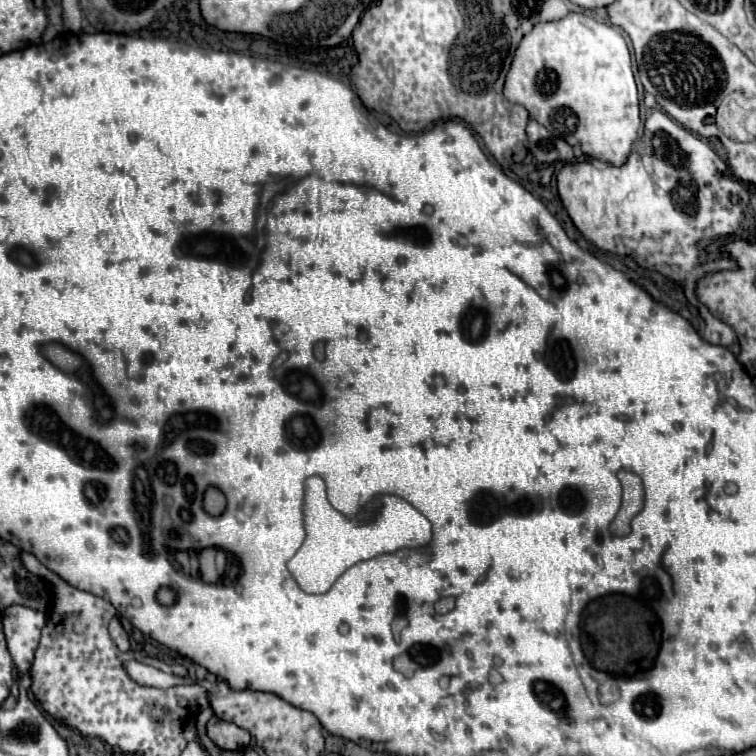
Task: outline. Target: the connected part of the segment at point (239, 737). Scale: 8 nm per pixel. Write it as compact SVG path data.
M211 717L209 723L207 723L207 727L205 727L205 731L207 731L207 737L211 741L215 741L225 751L243 749L251 741L249 731L243 731L235 723L227 723L227 721L219 719L219 717Z

